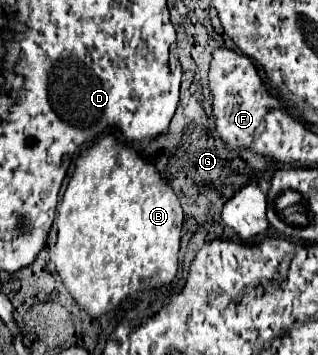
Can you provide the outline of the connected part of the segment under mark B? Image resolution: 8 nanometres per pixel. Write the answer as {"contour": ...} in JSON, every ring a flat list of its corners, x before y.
{"contour":[[114,133,104,135,92,147,84,149,74,165,68,189,56,209,56,271,74,301,92,317,100,317,106,311,116,309,124,297,160,287,176,277,184,213,174,189,160,177,158,169,142,159,132,147,122,145]]}

